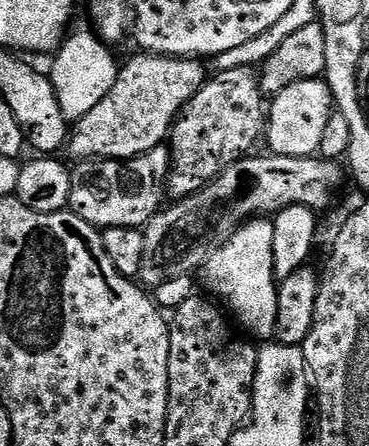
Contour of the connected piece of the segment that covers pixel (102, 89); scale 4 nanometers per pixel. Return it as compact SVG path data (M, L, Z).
M94 32L73 33L54 54L55 62L49 68L49 76L60 105L69 107L70 116L78 119L81 115L89 115L89 111L93 111L93 107L97 107L97 103L109 95L109 87L117 83L121 65L118 60L115 62L114 55L107 50L110 49L108 42L99 40Z

